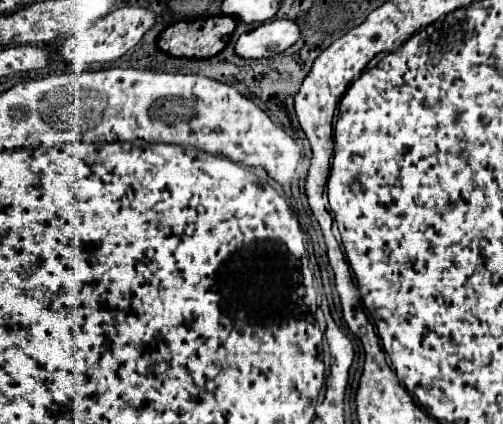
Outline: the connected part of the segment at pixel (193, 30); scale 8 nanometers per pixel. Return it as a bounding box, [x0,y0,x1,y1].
[157,16,237,58]

